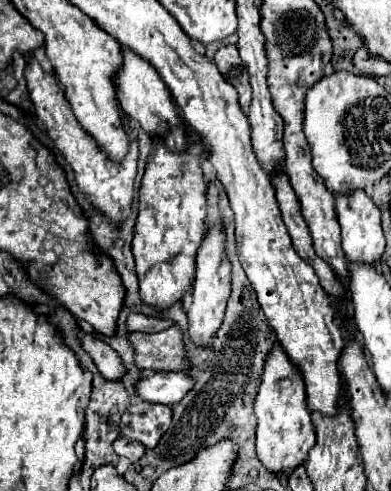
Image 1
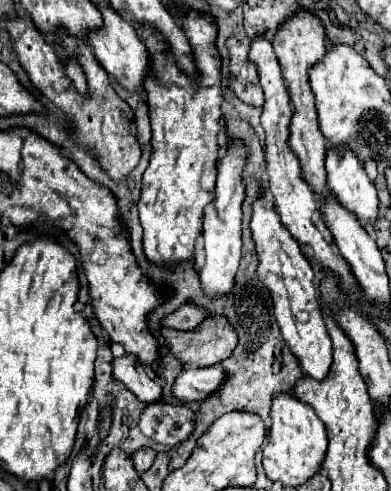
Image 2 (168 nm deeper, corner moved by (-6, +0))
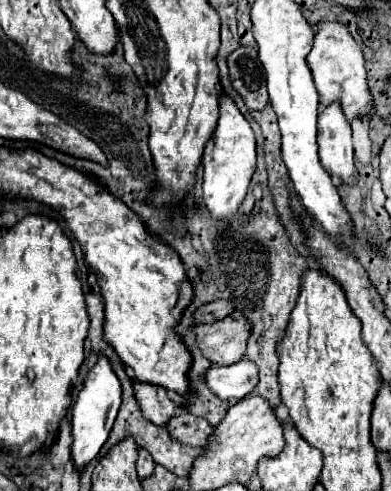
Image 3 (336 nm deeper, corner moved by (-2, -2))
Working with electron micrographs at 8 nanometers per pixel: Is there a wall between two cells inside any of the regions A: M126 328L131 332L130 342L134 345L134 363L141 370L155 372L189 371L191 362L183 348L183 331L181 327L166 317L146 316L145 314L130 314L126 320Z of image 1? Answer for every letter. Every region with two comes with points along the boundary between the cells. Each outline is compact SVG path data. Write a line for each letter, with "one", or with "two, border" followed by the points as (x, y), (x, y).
A: two, border (173, 325), (156, 332), (136, 330), (131, 333)

